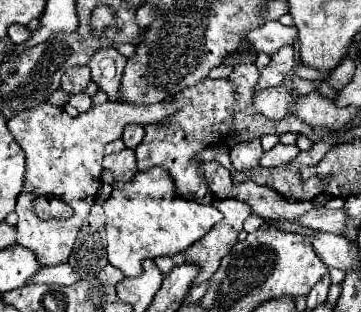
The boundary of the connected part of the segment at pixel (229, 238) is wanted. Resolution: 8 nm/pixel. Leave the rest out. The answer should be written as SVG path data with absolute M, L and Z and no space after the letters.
M213 200L213 206L219 212L223 212L225 218L219 224L215 224L215 228L211 228L211 232L207 232L201 240L197 240L195 244L191 244L183 252L177 252L173 256L159 256L159 258L155 258L155 264L163 272L163 276L167 276L171 272L171 268L175 268L179 264L197 264L197 266L201 266L201 272L199 272L195 284L201 284L201 282L209 280L215 274L215 270L219 268L221 258L231 252L233 244L237 244L237 236L243 230L243 222L251 216L251 208L247 204L243 204L243 202L237 202L237 200Z

